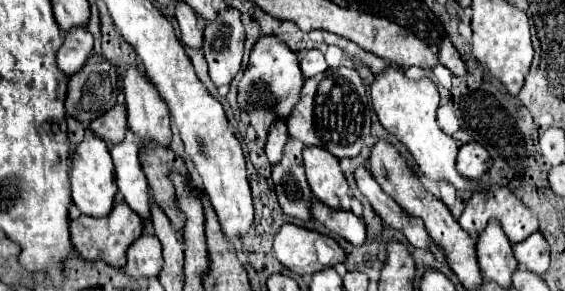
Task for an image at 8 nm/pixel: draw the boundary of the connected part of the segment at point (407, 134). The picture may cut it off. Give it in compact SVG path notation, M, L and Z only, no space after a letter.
M387 65L381 73L375 75L375 81L371 83L371 99L381 125L411 151L413 159L419 165L419 171L425 177L437 181L447 179L457 189L463 189L467 185L467 179L463 179L455 169L457 143L437 125L435 111L439 107L439 93L437 85L429 77L421 77L415 81L409 79L401 67Z

